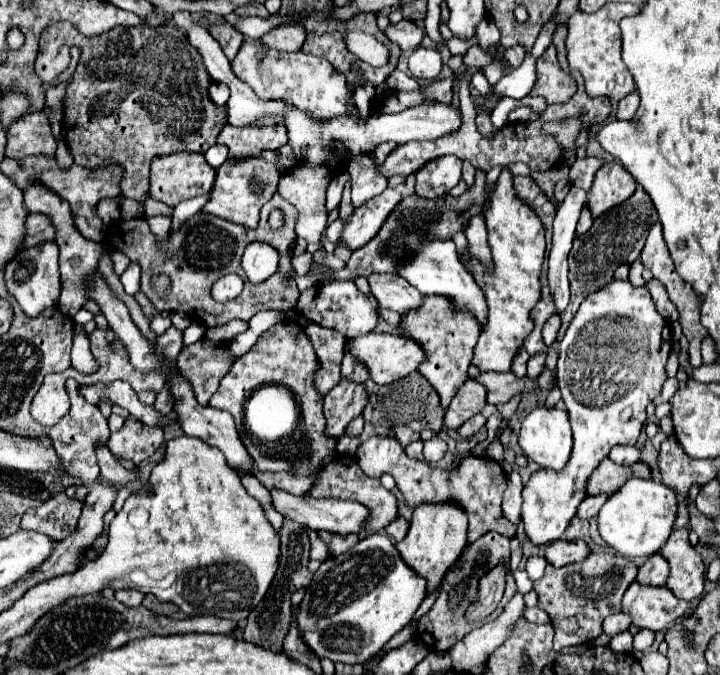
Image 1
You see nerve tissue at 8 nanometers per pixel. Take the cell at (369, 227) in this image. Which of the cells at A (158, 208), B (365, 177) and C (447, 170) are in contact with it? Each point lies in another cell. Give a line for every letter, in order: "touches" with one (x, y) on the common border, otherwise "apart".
A: apart
B: touches (372, 199)
C: touches (415, 182)

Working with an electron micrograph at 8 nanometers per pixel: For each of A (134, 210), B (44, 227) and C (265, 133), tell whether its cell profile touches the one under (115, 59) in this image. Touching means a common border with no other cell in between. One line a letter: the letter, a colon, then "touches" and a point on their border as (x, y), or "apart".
A: touches (133, 198)
B: apart
C: touches (220, 132)

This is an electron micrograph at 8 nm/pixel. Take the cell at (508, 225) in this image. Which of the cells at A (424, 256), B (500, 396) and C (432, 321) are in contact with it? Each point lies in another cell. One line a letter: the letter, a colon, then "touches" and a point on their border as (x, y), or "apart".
A: touches (483, 293)
B: touches (496, 371)
C: touches (476, 345)

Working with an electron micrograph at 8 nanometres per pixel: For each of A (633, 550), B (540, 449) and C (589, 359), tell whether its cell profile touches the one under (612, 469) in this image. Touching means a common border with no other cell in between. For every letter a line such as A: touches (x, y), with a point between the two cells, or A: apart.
A: touches (628, 480)
B: apart
C: touches (593, 472)

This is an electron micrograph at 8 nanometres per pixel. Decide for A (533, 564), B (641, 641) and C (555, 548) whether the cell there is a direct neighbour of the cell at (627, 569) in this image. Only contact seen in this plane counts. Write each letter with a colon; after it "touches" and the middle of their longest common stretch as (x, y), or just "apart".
A: touches (543, 573)
B: apart
C: touches (570, 563)

